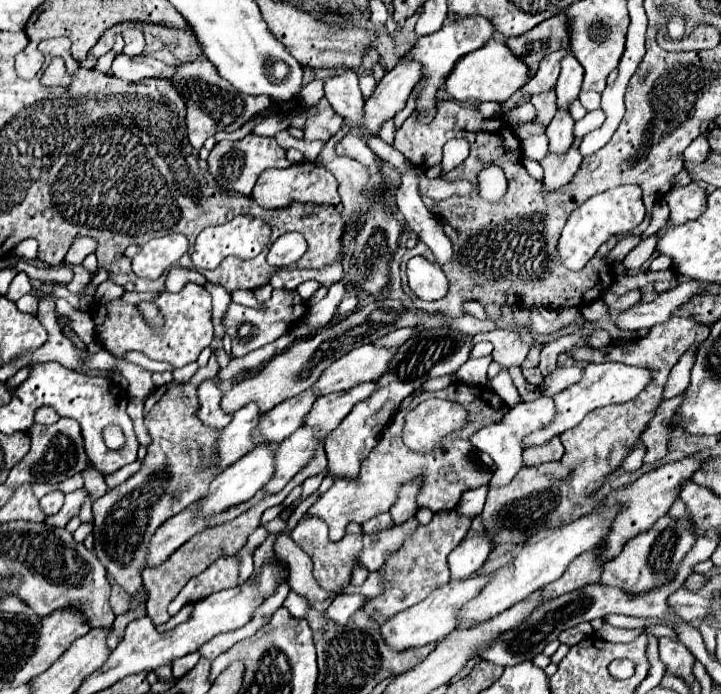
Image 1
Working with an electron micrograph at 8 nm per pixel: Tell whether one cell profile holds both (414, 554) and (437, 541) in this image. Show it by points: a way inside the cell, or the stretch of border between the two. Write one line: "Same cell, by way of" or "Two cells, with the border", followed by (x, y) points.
Same cell, by way of (426, 549)

